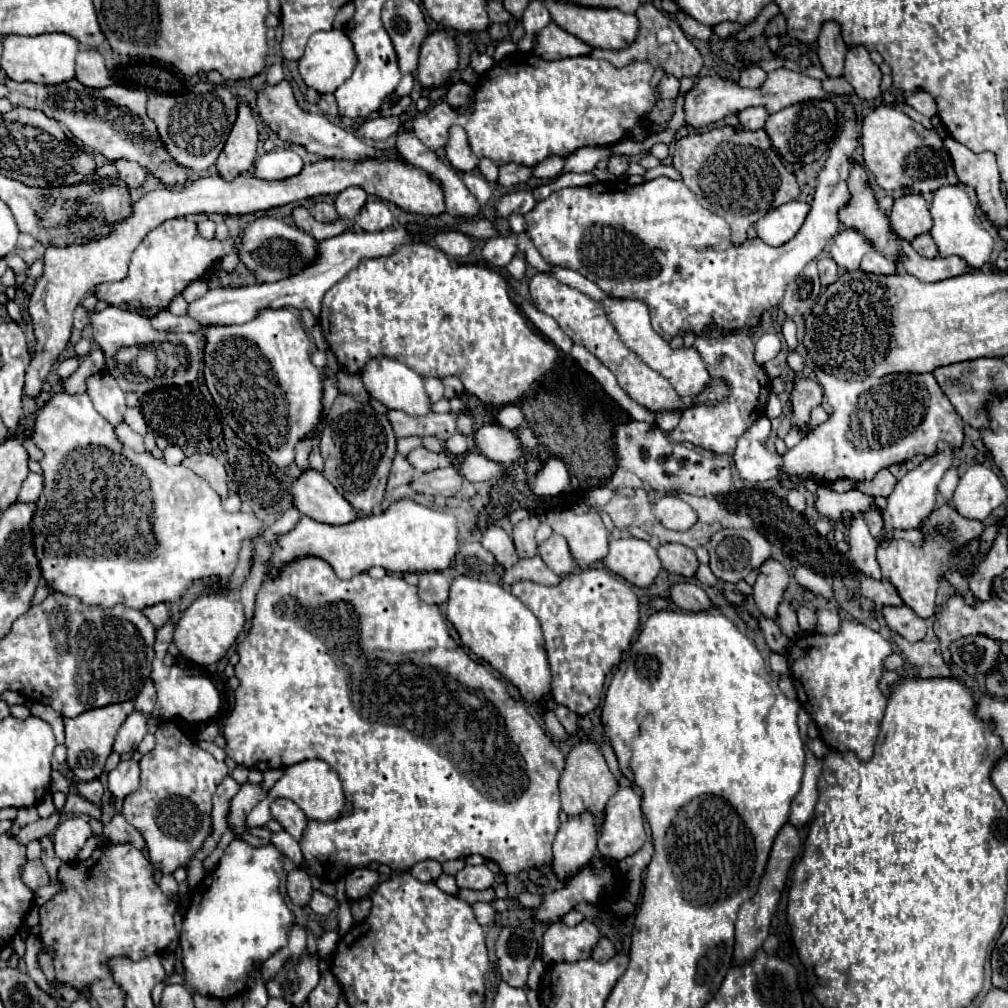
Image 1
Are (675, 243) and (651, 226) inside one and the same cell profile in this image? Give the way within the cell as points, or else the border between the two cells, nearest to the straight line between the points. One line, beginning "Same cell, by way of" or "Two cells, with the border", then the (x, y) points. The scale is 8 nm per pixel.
Same cell, by way of (665, 233)

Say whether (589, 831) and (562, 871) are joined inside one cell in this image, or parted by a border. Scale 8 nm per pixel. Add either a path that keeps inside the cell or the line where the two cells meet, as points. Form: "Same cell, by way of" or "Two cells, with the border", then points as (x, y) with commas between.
Same cell, by way of (580, 853)

